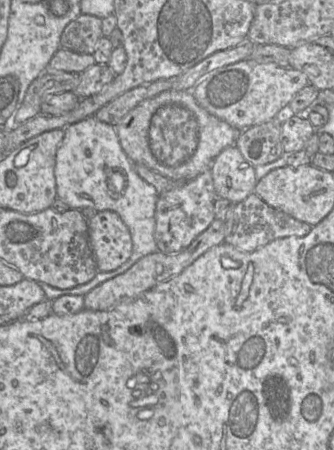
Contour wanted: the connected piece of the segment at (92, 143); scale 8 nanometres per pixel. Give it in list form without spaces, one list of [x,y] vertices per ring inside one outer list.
[[[90,116],[67,126],[64,132],[64,138],[56,153],[57,198],[67,203],[71,209],[92,208],[96,211],[116,212],[130,231],[132,254],[117,269],[98,271],[92,280],[73,288],[59,289],[37,282],[49,300],[63,295],[85,296],[104,281],[126,272],[142,257],[158,251],[155,241],[155,211],[159,194],[155,187],[136,172],[135,164],[122,149],[115,127]]]

